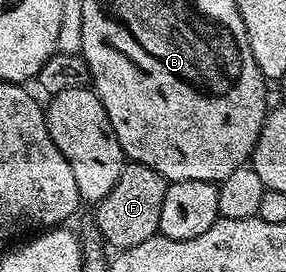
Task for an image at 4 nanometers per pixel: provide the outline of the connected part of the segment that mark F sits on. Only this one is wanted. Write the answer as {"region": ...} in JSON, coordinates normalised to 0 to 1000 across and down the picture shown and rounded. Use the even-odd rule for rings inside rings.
{"region":[[[434,599],[409,669],[395,669],[395,699],[329,754],[325,824],[346,842],[364,901],[388,908],[392,897],[402,919],[427,919],[493,904],[493,890],[549,864],[584,684],[587,665],[549,625],[503,603]]]}

